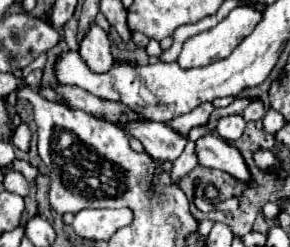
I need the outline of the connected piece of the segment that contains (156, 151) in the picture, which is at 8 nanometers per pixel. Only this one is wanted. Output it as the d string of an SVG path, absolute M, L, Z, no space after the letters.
M236 98L230 106L226 108L218 108L214 110L214 114L210 116L206 126L198 126L192 128L188 132L188 136L182 136L180 132L176 132L174 128L170 128L164 122L152 122L152 120L128 120L124 124L118 124L126 134L138 138L144 144L144 150L154 158L154 160L170 160L174 162L184 146L192 140L198 140L198 136L212 132L212 128L216 126L216 120L226 116L226 114L242 114L244 108L256 98Z

